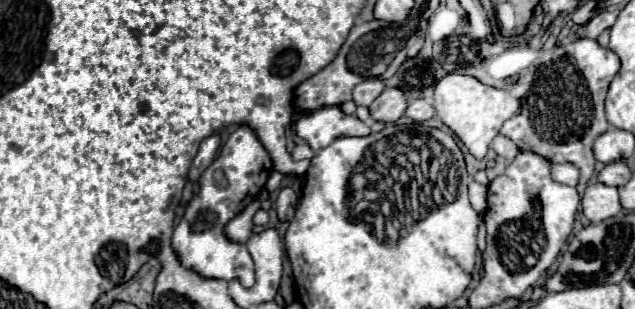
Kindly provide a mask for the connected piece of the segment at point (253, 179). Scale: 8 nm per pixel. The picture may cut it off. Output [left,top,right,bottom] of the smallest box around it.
[172,126,270,288]

